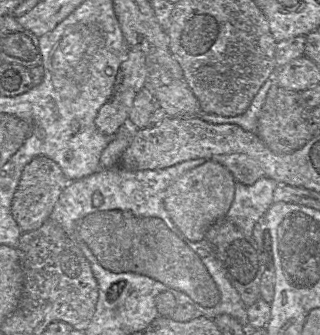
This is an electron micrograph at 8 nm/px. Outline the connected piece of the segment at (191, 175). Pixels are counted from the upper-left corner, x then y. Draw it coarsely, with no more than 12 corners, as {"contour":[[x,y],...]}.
{"contour":[[207,160],[165,192],[173,223],[192,242],[224,218],[236,179]]}

